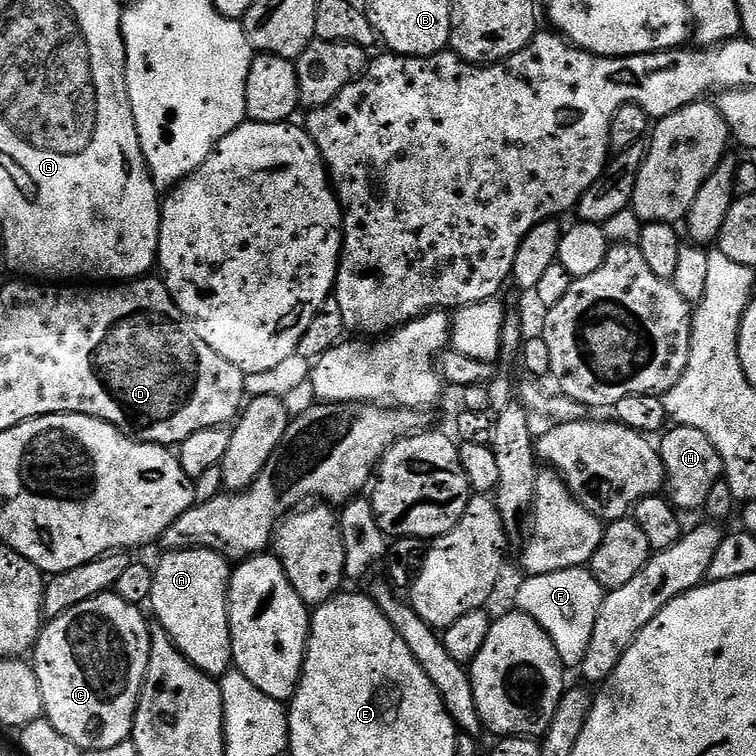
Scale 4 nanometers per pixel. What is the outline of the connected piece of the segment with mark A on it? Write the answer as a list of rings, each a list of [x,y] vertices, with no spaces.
[[[183,548],[181,552],[171,550],[163,553],[160,565],[155,565],[154,590],[150,601],[151,615],[157,616],[159,627],[168,631],[168,636],[176,644],[176,649],[198,670],[213,678],[227,674],[233,667],[232,639],[228,621],[228,587],[232,581],[233,565],[221,552],[209,548]]]

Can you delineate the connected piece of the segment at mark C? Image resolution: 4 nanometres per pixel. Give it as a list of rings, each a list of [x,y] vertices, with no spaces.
[[[115,591],[103,592],[51,617],[41,627],[40,636],[36,639],[34,667],[38,686],[42,690],[44,716],[56,727],[58,734],[66,734],[66,738],[70,738],[74,746],[84,749],[85,753],[110,750],[110,746],[118,746],[131,737],[136,708],[140,705],[140,692],[144,689],[152,641],[149,617],[144,617],[140,612],[143,612],[141,605],[118,598]]]

